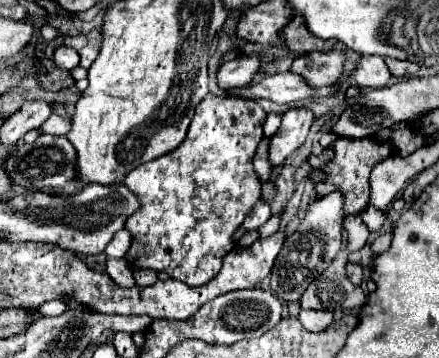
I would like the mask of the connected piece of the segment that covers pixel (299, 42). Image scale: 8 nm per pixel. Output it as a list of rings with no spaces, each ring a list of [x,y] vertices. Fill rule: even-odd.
[[[293,16],[289,24],[281,30],[281,46],[289,52],[287,54],[289,58],[297,58],[309,52],[329,52],[333,50],[335,42],[313,38],[313,34],[305,30],[305,24],[301,22],[301,18]]]

